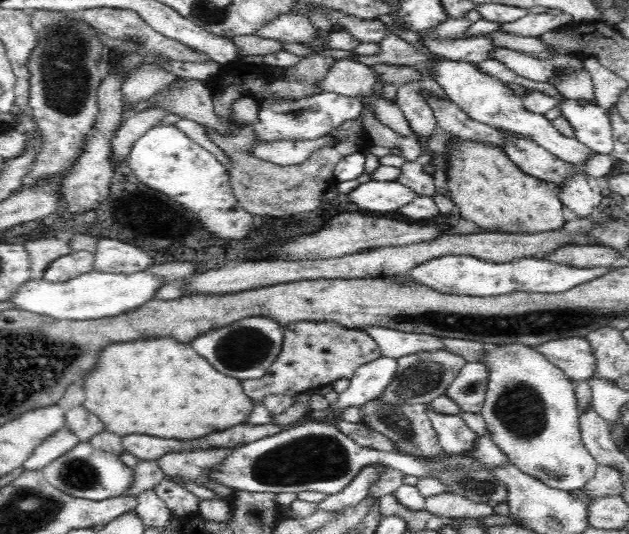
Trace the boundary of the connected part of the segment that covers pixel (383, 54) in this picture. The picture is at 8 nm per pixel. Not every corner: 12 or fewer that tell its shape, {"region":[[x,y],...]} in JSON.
{"region":[[392,31],[369,67],[416,61],[470,118],[584,166],[594,154],[476,64],[431,57]]}

